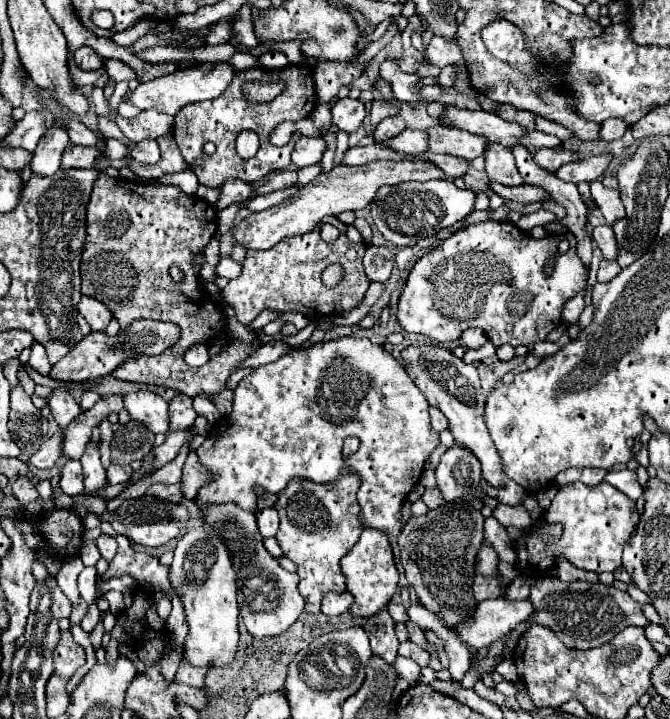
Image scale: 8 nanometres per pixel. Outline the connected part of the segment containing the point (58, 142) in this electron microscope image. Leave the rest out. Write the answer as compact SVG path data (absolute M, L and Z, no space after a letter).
M53 125L37 143L37 151L31 159L31 171L37 175L53 175L61 165L61 155L69 145L67 133Z

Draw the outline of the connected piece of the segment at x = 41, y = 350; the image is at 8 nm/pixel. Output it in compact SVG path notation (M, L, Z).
M33 343L33 345L31 345L31 357L29 357L27 365L29 365L33 371L37 371L39 375L49 375L51 363L49 363L49 359L47 359L47 355L45 355L45 347L41 347L41 343Z

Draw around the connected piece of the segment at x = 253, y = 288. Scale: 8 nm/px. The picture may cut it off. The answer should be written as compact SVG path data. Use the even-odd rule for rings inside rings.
M326 217L307 235L283 239L281 243L277 243L277 247L269 251L247 251L241 275L237 279L231 279L227 287L221 291L227 303L235 309L237 321L247 325L265 309L297 311L313 321L325 315L337 315L353 309L363 299L369 287L369 279L365 277L365 271L361 267L361 259L365 255L365 243L351 243L345 231L347 227L337 217ZM323 223L335 225L341 231L341 235L335 241L325 243L320 237ZM333 263L341 265L345 273L337 287L327 287L321 281L321 273L327 265Z

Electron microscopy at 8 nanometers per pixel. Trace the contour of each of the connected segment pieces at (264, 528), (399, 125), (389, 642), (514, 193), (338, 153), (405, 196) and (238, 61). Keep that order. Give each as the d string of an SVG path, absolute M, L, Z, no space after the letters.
M273 507L259 509L257 511L257 523L259 523L259 531L263 537L275 537L277 535L279 517L277 517L277 511L273 511Z
M387 117L377 125L373 137L375 137L375 141L387 141L391 137L397 137L405 129L407 129L407 125L401 117Z
M383 609L381 613L365 619L363 629L365 629L365 633L369 635L373 653L375 653L377 657L385 659L385 663L393 665L395 659L397 659L399 641L397 641L397 637L395 637L395 621L391 619L389 611Z
M491 183L491 189L507 199L507 201L515 201L515 203L545 203L545 201L551 201L549 199L549 193L543 189L543 187L537 187L537 185L519 185L519 187L505 187L505 185L499 185L499 183Z
M335 131L335 137L337 137L337 149L335 149L335 165L341 165L343 163L343 155L345 155L345 151L349 149L349 145L347 145L347 133L345 131Z
M433 179L425 183L401 183L395 187L381 187L371 203L371 217L381 235L393 245L415 245L425 237L437 235L441 229L455 225L473 213L477 193L471 189L457 189L449 179Z
M235 53L227 62L240 71L245 71L249 68L260 68L256 57L249 53Z

